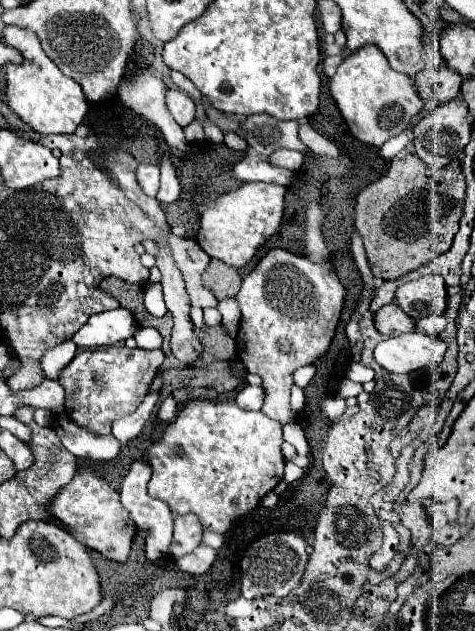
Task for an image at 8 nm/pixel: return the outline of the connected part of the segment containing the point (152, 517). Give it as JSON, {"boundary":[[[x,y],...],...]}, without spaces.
{"boundary":[[[133,462],[121,484],[121,504],[131,512],[131,518],[137,524],[137,528],[147,530],[145,552],[149,560],[157,560],[161,556],[169,556],[169,544],[171,544],[171,534],[173,534],[173,514],[171,514],[171,508],[163,500],[151,498],[147,494],[149,478],[151,478],[151,466],[147,462]]]}

